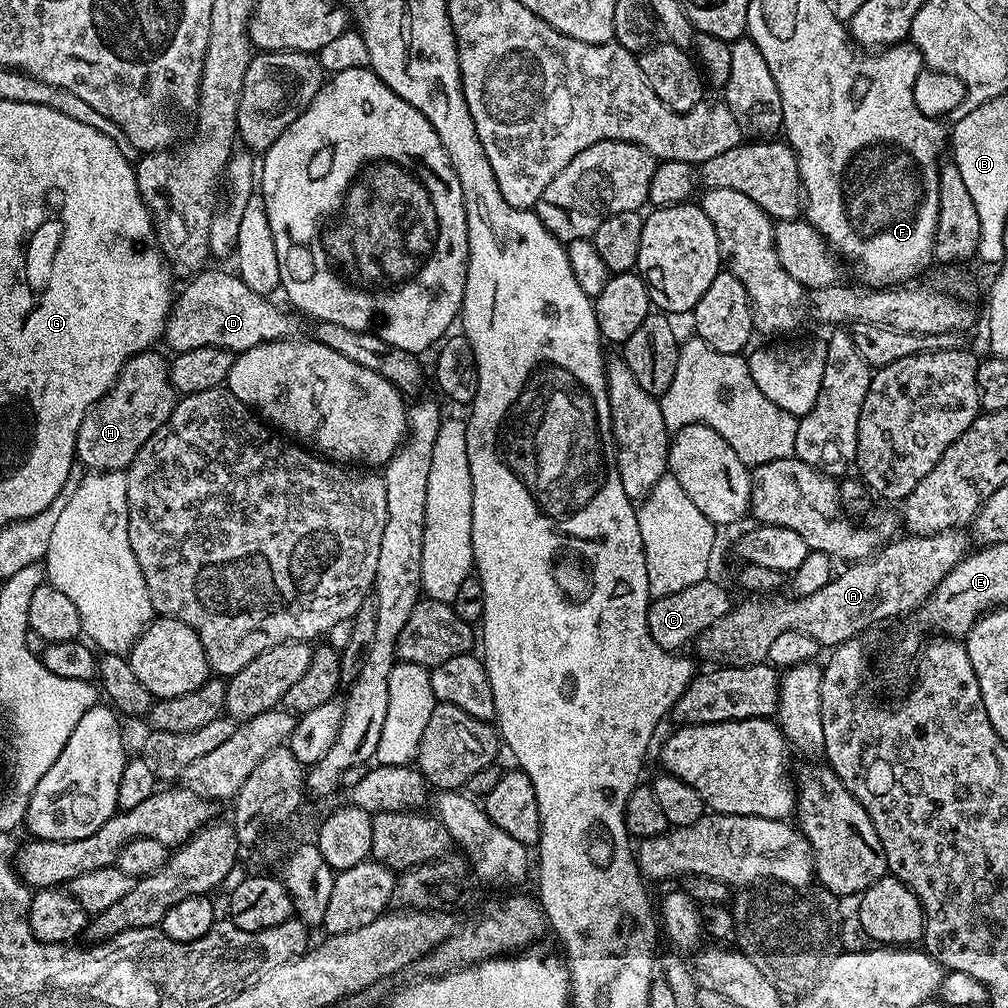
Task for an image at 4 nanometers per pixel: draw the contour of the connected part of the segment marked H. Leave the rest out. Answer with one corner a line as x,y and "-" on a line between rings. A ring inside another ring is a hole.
156,350
140,352
124,363
112,389
82,418
76,439
76,460
85,469
92,472
127,469
141,446
168,421
178,399
168,377
168,365
169,361
163,360

